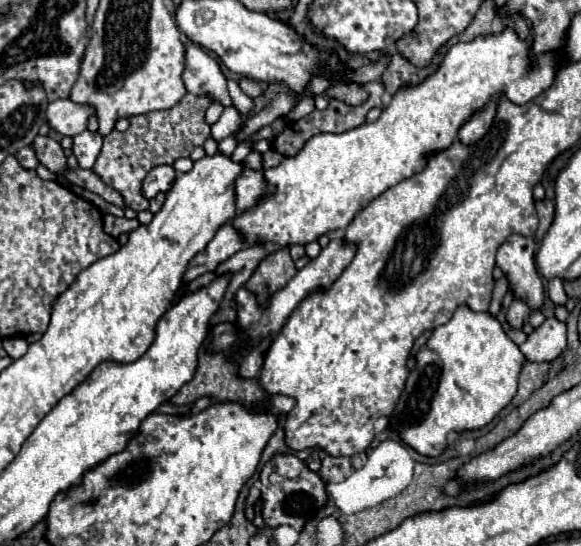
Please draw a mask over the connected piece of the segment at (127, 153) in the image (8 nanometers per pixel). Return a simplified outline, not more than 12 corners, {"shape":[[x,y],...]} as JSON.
{"shape":[[210,96],[132,116],[92,170],[146,210],[144,176],[210,136]]}

